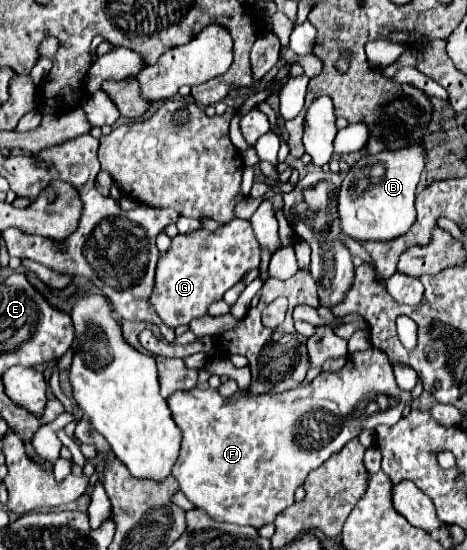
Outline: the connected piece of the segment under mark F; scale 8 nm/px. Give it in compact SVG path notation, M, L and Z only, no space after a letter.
M370 347L362 353L350 353L340 371L322 373L314 381L278 395L252 397L240 391L232 399L226 399L218 389L202 391L194 387L190 391L176 391L166 401L184 435L178 463L172 469L172 475L180 483L180 491L196 507L208 511L212 519L260 529L266 523L274 523L276 515L294 503L296 487L304 483L312 469L340 451L344 443L358 437L362 429L398 423L404 409L412 403L412 393L396 385L392 365L384 351Z

